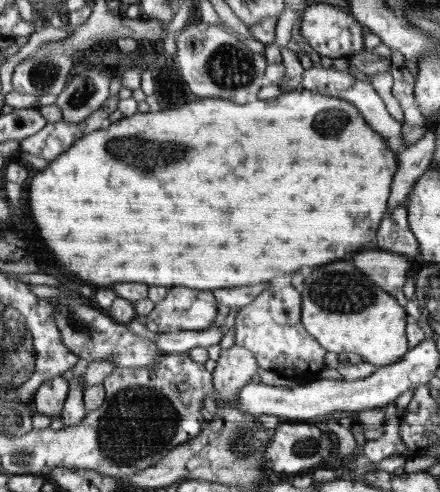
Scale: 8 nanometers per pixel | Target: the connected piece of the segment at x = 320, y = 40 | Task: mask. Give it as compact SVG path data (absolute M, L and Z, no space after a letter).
M312 3L306 7L301 24L302 37L308 45L314 49L320 56L334 58L352 58L364 49L364 30L356 18L342 7L332 6L330 4Z

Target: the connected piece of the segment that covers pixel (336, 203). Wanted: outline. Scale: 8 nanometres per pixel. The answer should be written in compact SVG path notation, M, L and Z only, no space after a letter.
M299 89L286 92L273 99L235 103L224 98L200 99L174 109L159 109L148 113L134 113L119 121L106 123L100 130L85 134L56 160L48 162L44 170L38 170L26 182L26 214L36 228L38 240L46 254L52 256L54 264L64 268L70 276L94 284L96 288L111 288L110 284L138 282L146 287L192 286L194 290L210 290L253 286L270 282L276 276L288 275L302 266L316 267L334 260L342 260L360 248L371 248L377 238L380 222L388 209L388 197L392 189L392 176L398 169L398 158L381 138L360 116L360 110L344 98L324 96L316 92Z

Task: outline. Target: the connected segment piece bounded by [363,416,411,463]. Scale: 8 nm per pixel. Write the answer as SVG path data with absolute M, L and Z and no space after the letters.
M396 416L388 418L384 426L385 432L379 439L366 441L363 449L364 457L374 463L392 454L410 455L410 450L400 438L398 418Z

